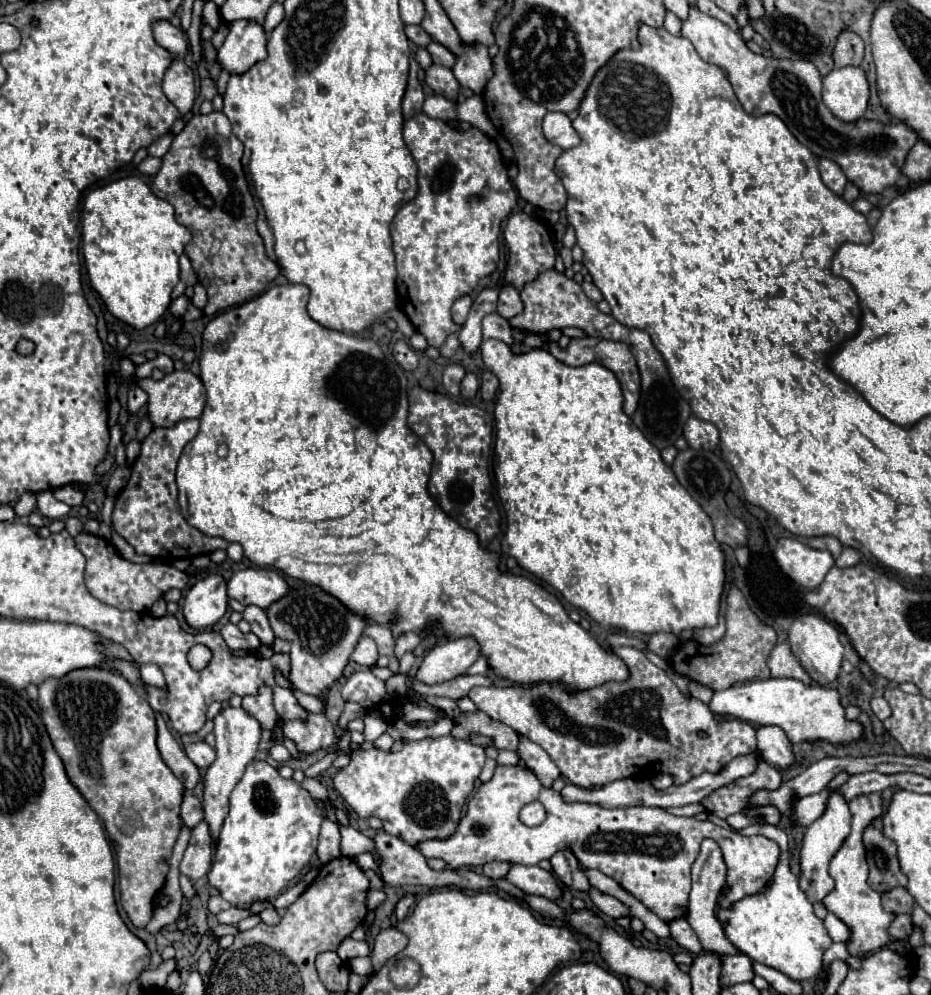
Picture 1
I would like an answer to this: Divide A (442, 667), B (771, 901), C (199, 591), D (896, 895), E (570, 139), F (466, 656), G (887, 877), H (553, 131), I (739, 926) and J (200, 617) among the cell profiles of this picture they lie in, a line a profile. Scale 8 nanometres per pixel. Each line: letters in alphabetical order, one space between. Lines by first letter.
A F
B I
C J
D
E H
G

